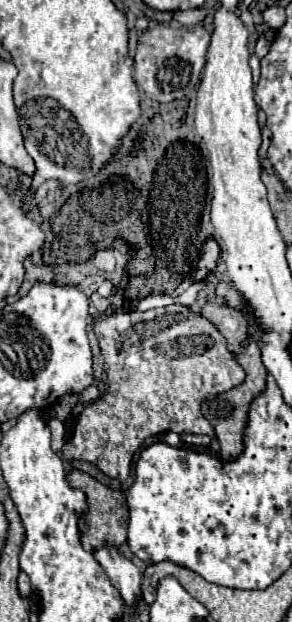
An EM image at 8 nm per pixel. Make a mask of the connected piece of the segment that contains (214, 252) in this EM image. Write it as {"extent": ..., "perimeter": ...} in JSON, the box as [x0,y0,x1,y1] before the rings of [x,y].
{"extent":[198,238,220,272],"perimeter":[[[210,238],[210,240],[206,242],[206,246],[204,246],[204,252],[202,252],[202,258],[200,258],[198,266],[204,266],[204,268],[208,268],[208,270],[212,272],[214,266],[216,266],[216,262],[218,262],[218,258],[220,258],[220,248],[218,248],[218,244]]]}

